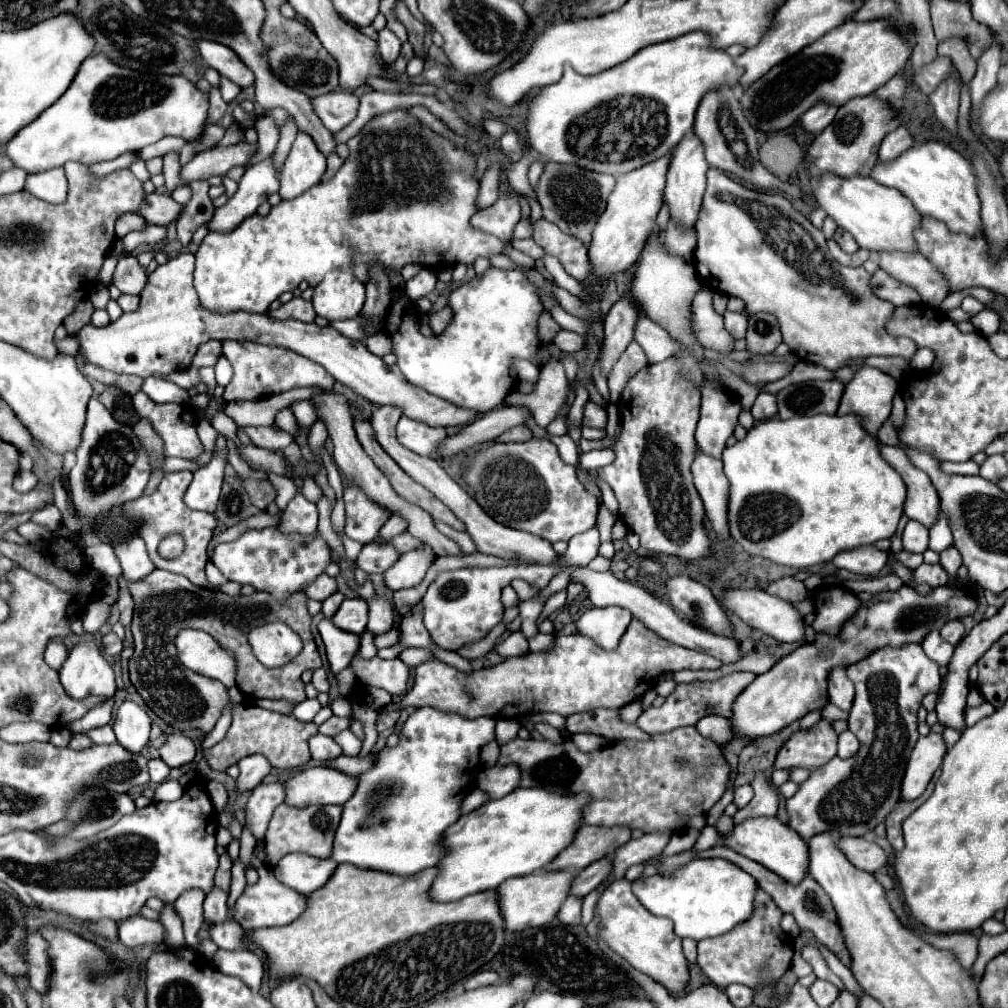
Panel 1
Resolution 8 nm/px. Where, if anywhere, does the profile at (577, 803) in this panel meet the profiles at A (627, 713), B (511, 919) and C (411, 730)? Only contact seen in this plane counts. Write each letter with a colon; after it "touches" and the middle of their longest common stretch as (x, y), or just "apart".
A: apart
B: touches (519, 876)
C: touches (440, 839)

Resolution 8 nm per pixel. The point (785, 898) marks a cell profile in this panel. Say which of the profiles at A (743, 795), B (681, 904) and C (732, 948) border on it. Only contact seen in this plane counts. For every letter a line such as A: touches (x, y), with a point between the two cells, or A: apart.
A: apart
B: touches (734, 864)
C: touches (771, 899)

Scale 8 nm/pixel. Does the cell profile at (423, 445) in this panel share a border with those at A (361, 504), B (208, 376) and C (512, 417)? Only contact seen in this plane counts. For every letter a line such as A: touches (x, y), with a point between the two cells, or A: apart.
A: apart
B: apart
C: touches (439, 445)

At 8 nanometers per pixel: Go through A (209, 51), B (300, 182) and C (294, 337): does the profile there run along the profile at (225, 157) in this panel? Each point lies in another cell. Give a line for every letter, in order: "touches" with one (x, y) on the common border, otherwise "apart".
A: apart
B: apart
C: apart

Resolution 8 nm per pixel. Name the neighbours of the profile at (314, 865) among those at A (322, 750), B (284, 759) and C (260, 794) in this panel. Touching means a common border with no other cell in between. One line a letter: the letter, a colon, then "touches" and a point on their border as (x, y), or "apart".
A: apart
B: apart
C: apart

